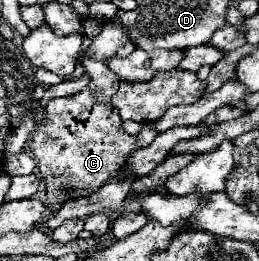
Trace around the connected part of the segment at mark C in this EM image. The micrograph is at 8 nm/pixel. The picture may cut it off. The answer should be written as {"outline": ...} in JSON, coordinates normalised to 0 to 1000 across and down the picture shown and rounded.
{"outline":[[[336,222],[328,284],[344,291],[344,322],[305,360],[274,375],[205,375],[174,406],[166,460],[135,483],[112,544],[120,598],[181,713],[181,782],[205,797],[382,728],[444,674],[514,575],[575,559],[606,521],[598,498],[583,498],[591,475],[568,475],[568,498],[537,506],[537,521],[506,521],[475,498],[459,421],[429,398],[459,307],[413,268],[413,245]]]}

